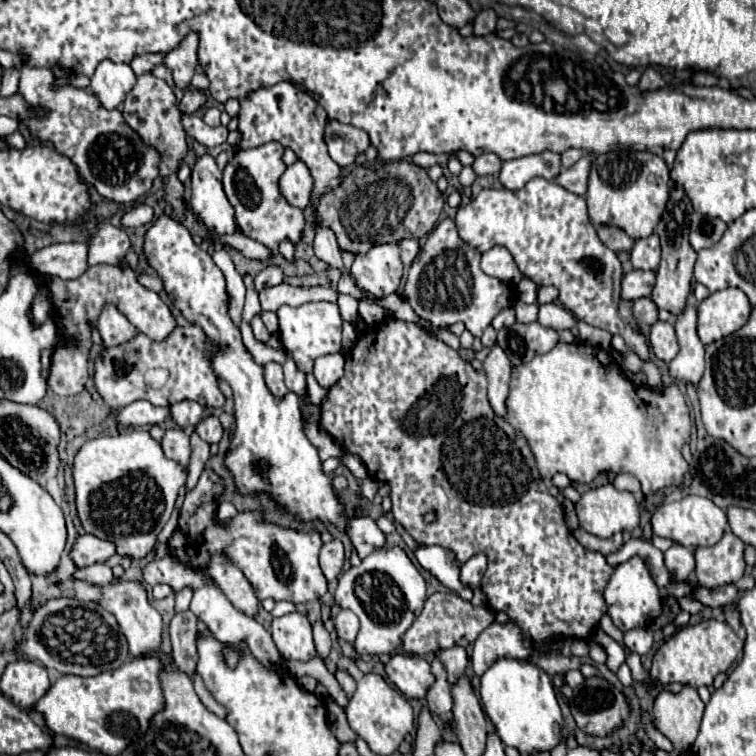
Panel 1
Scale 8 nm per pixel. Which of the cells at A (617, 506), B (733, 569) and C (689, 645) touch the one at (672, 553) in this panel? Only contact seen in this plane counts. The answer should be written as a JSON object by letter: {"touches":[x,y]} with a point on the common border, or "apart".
{"A":"apart","B":{"touches":[694,561]},"C":"apart"}

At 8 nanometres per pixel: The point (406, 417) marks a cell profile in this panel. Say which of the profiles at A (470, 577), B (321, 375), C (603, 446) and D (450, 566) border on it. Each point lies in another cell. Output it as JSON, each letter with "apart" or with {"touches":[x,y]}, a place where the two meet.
{"A":{"touches":[486,564]},"B":{"touches":[342,375]},"C":{"touches":[529,448]},"D":{"touches":[441,547]}}

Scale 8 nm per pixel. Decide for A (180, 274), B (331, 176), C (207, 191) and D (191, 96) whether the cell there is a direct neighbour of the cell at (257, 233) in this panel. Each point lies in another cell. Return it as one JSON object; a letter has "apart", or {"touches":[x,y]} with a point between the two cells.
{"A":"apart","B":{"touches":[265,143]},"C":{"touches":[229,202]},"D":"apart"}

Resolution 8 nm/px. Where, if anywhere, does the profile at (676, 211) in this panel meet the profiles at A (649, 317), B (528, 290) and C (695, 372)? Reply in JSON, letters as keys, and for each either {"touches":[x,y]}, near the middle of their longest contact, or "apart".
{"A":{"touches":[654,302]},"B":"apart","C":{"touches":[683,306]}}

